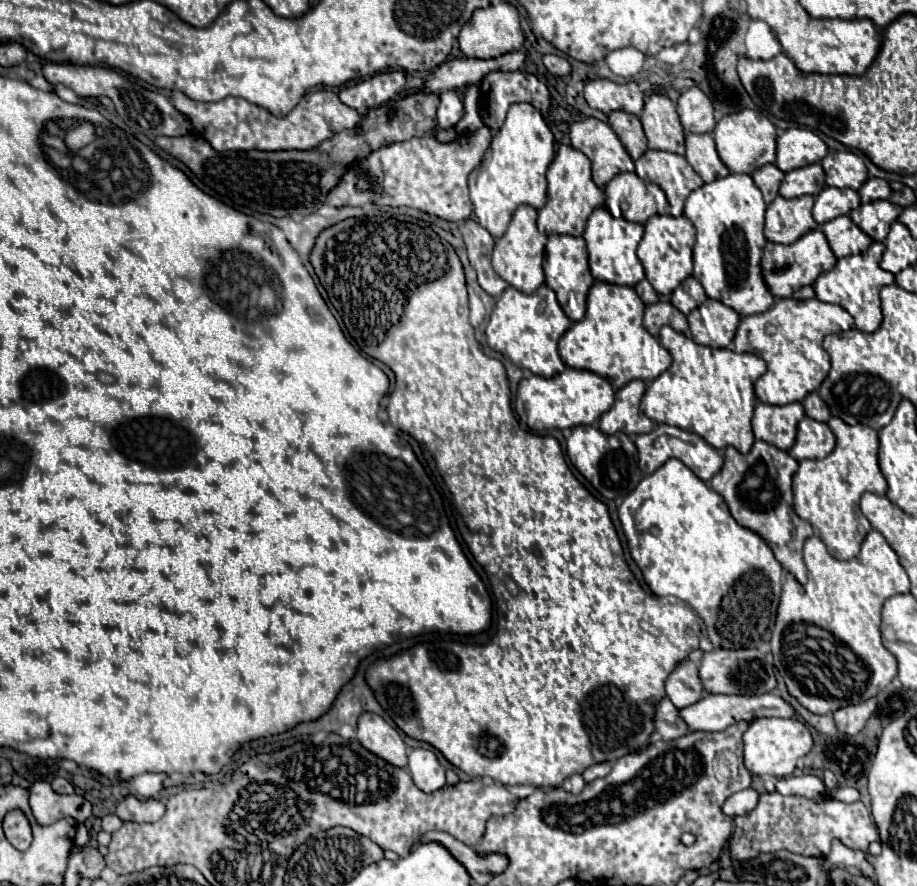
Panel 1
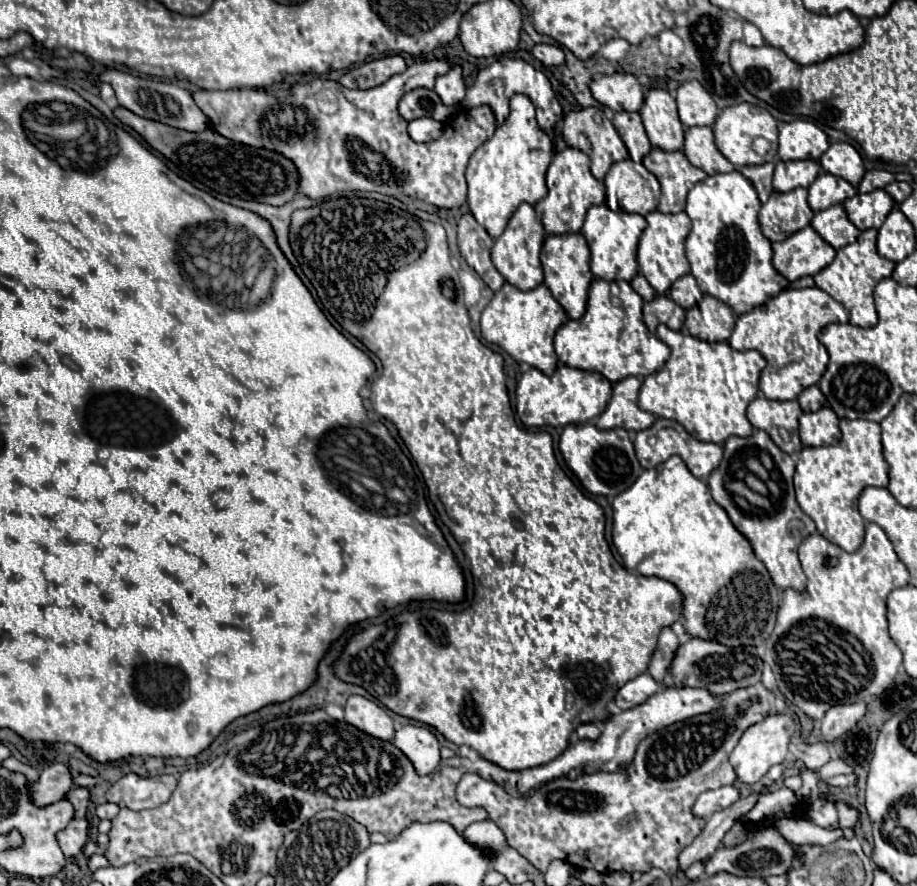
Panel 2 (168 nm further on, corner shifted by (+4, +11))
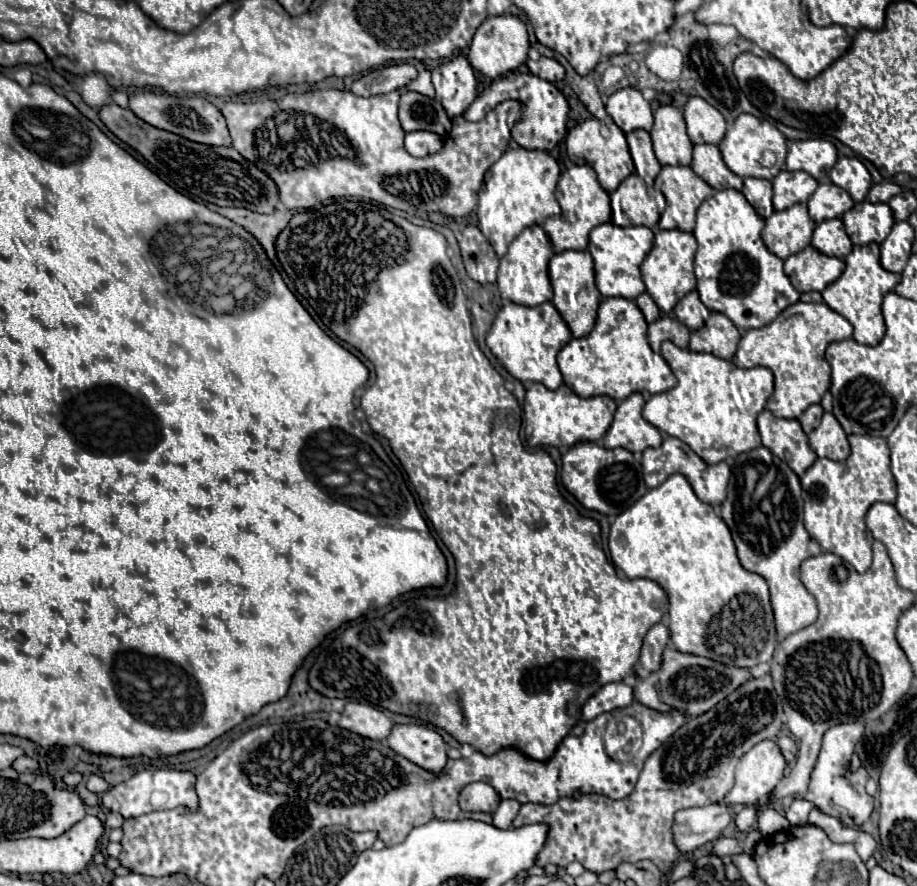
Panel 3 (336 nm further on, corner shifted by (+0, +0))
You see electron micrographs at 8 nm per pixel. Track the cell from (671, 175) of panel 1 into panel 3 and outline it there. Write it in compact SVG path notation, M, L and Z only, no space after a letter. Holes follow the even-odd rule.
M663 166L655 180L655 188L663 192L667 206L671 208L671 212L667 208L661 214L661 230L673 230L677 222L679 230L693 232L697 208L703 200L715 194L715 190L705 180L701 180L689 166Z

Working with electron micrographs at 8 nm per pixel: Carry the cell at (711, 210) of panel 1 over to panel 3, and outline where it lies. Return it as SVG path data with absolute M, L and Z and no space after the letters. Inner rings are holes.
M729 188L729 190L719 190L719 192L715 192L715 194L713 194L709 200L705 200L705 202L699 206L699 210L697 210L697 226L695 226L695 230L693 230L693 234L695 234L695 238L697 238L697 254L695 254L697 292L699 292L699 296L701 296L701 302L707 306L707 310L725 314L741 332L743 332L743 330L751 330L751 328L763 328L763 326L767 326L767 324L769 324L771 320L775 320L787 306L791 306L791 304L795 304L795 302L799 300L799 292L793 288L793 284L789 282L787 274L783 272L783 260L777 258L775 254L771 254L771 252L765 248L763 240L761 240L763 224L765 224L765 220L751 208L751 204L745 200L745 196L743 196L741 192L737 192L737 190L731 190L731 188Z

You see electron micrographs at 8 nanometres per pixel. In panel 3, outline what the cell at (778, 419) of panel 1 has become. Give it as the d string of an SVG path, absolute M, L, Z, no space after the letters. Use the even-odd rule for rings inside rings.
M763 410L757 418L757 426L763 446L773 456L787 462L797 476L803 476L803 472L817 460L799 420L783 420L773 416L769 410Z

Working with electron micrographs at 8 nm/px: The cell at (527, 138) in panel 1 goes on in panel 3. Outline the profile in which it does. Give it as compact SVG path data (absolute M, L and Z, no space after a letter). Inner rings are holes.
M509 148L487 172L479 190L479 230L491 242L493 250L501 258L507 252L509 242L519 232L533 224L543 224L545 218L561 212L555 200L555 186L559 180L559 166L549 152Z

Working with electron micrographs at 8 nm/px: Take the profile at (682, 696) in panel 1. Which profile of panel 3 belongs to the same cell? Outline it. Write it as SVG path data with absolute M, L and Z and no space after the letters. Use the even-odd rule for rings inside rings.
M657 622L655 626L651 626L649 632L645 634L645 640L641 646L641 656L639 656L641 666L647 668L649 672L659 670L661 654L665 650L667 642L669 642L669 628L663 622Z

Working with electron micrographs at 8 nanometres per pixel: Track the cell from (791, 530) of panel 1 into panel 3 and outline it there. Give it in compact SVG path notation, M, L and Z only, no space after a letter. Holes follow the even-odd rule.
M763 446L739 454L731 462L731 482L727 498L721 504L721 518L733 534L741 566L749 572L763 576L769 584L777 642L813 624L817 620L817 602L801 584L799 566L805 558L817 556L821 552L821 546L809 536L809 532L803 526L803 498L797 474ZM765 472L773 472L775 482L771 484L771 506L767 512L759 514L759 510L755 510L755 506L749 502L749 496L751 488L755 488L757 480Z

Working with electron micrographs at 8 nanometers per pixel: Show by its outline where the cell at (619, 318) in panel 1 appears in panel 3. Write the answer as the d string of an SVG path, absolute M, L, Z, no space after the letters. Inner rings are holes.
M605 298L599 304L597 322L591 334L569 340L569 344L557 354L557 364L565 386L581 398L605 394L613 400L623 400L633 392L659 394L677 384L663 356L655 356L647 342L647 322L643 314L637 304L627 298Z

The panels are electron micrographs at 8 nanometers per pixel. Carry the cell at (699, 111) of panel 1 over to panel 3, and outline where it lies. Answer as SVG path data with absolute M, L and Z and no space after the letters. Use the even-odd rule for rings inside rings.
M689 98L683 108L683 116L693 144L719 144L727 132L723 114L703 98Z

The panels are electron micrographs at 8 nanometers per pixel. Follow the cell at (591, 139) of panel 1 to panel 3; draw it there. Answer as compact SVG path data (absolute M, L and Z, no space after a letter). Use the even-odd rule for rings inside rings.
M589 118L583 124L577 124L569 132L565 144L567 144L567 156L571 158L571 162L591 166L597 172L599 184L607 192L613 192L629 174L635 172L635 166L633 166L633 160L631 160L631 154L629 154L625 134L613 122L607 122L607 128L605 128L607 132L603 132L603 128L605 128L605 124L601 120Z

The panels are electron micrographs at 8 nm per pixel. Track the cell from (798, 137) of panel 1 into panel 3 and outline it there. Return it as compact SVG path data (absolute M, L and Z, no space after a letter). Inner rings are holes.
M797 140L789 144L787 170L809 172L817 182L829 182L829 172L837 160L833 142L827 140Z

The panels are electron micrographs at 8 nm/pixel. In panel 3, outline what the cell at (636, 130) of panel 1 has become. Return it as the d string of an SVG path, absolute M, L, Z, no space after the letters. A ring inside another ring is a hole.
M635 130L627 134L627 142L629 142L629 150L637 168L637 174L647 182L647 186L653 186L653 180L657 178L661 164L657 162L655 154L653 154L653 144L651 144L651 136L645 130Z

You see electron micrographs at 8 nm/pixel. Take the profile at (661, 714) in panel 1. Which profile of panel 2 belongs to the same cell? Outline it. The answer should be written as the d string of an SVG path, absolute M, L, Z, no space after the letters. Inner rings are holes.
M643 673L617 691L615 703L621 709L633 709L635 705L643 705L643 701L647 701L647 697L653 697L657 691L659 691L659 683L653 681L649 673Z

